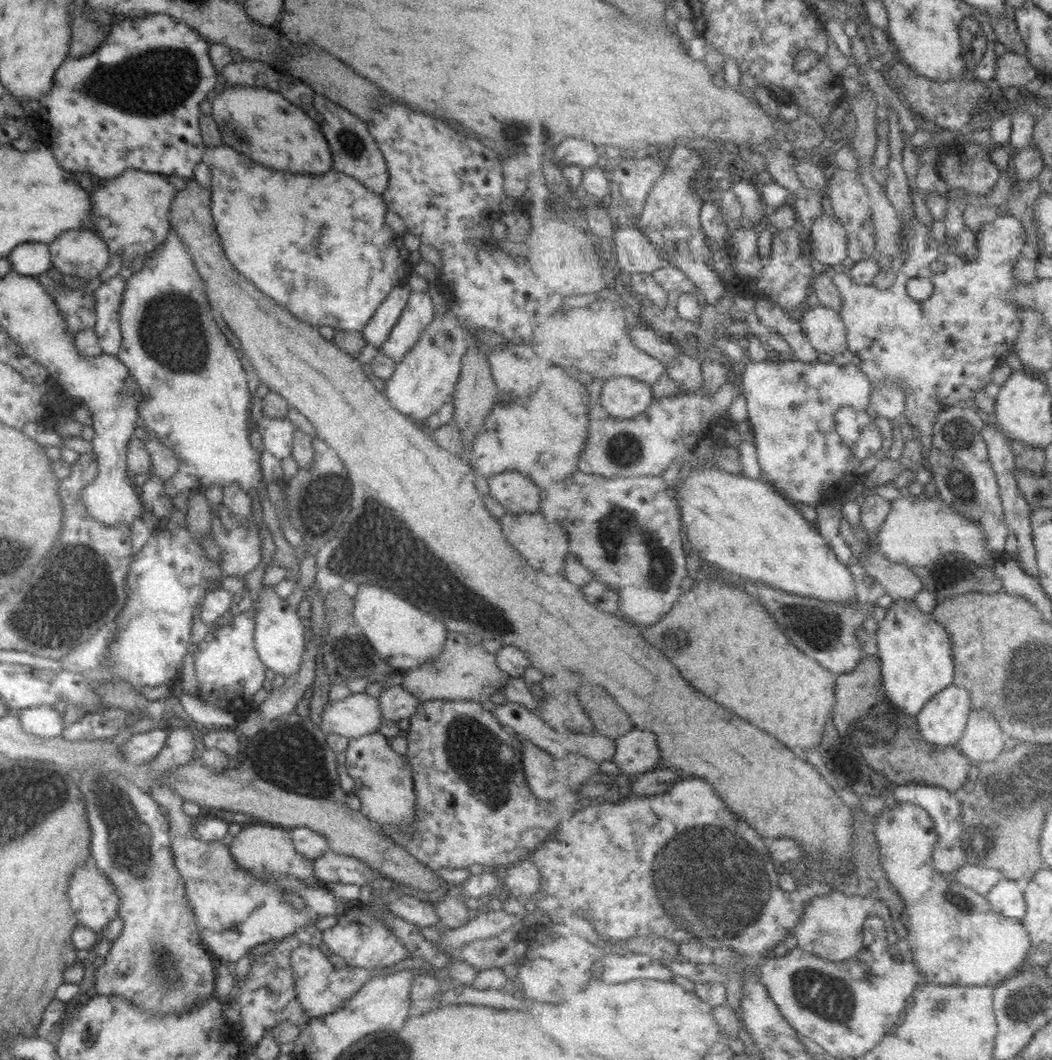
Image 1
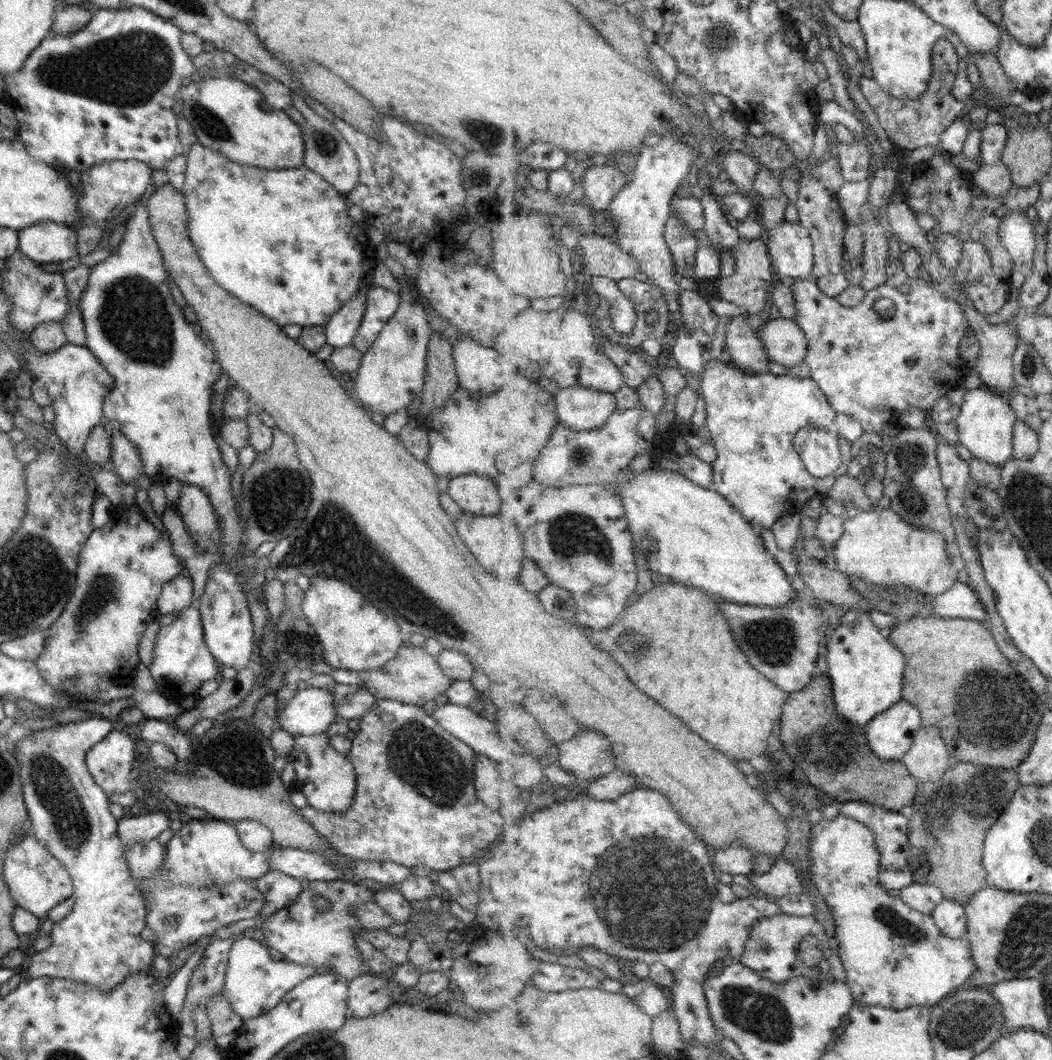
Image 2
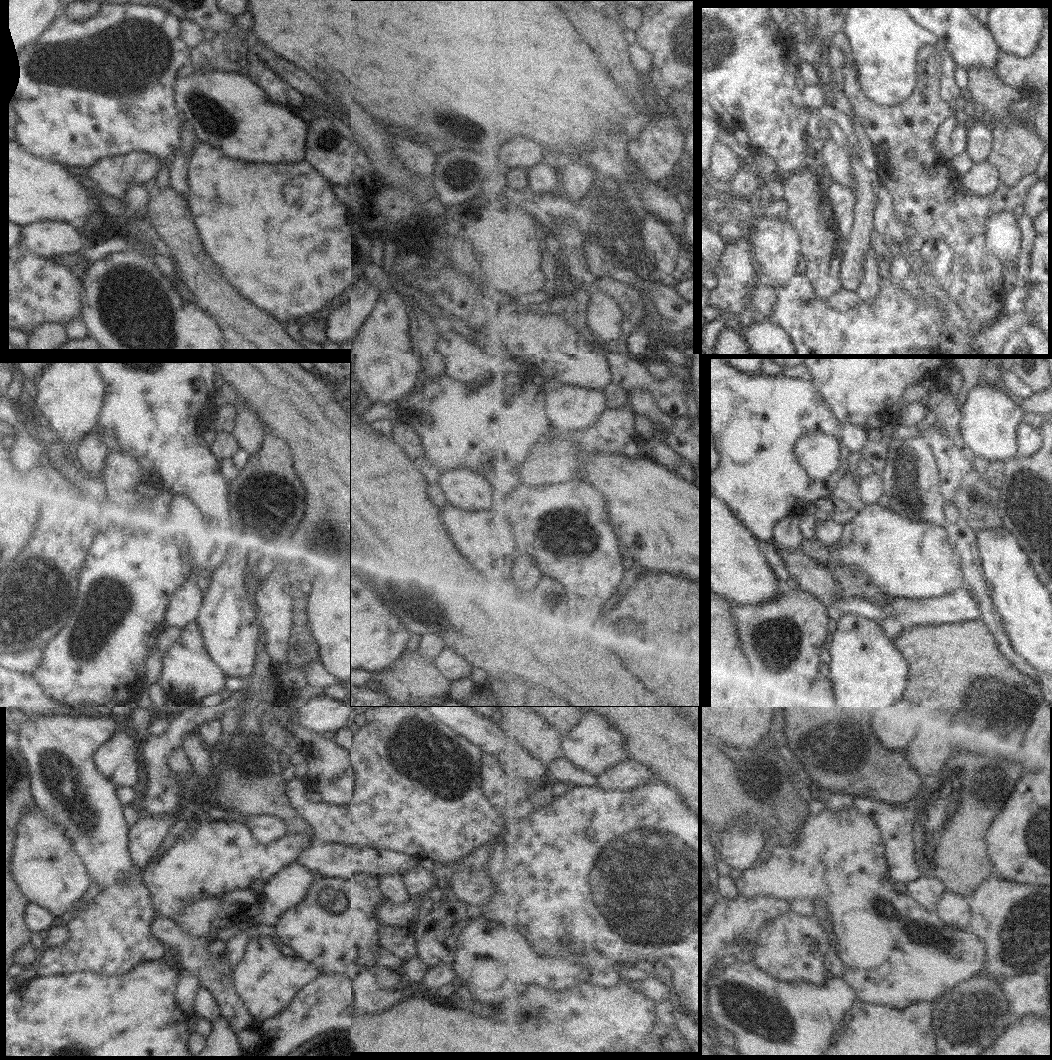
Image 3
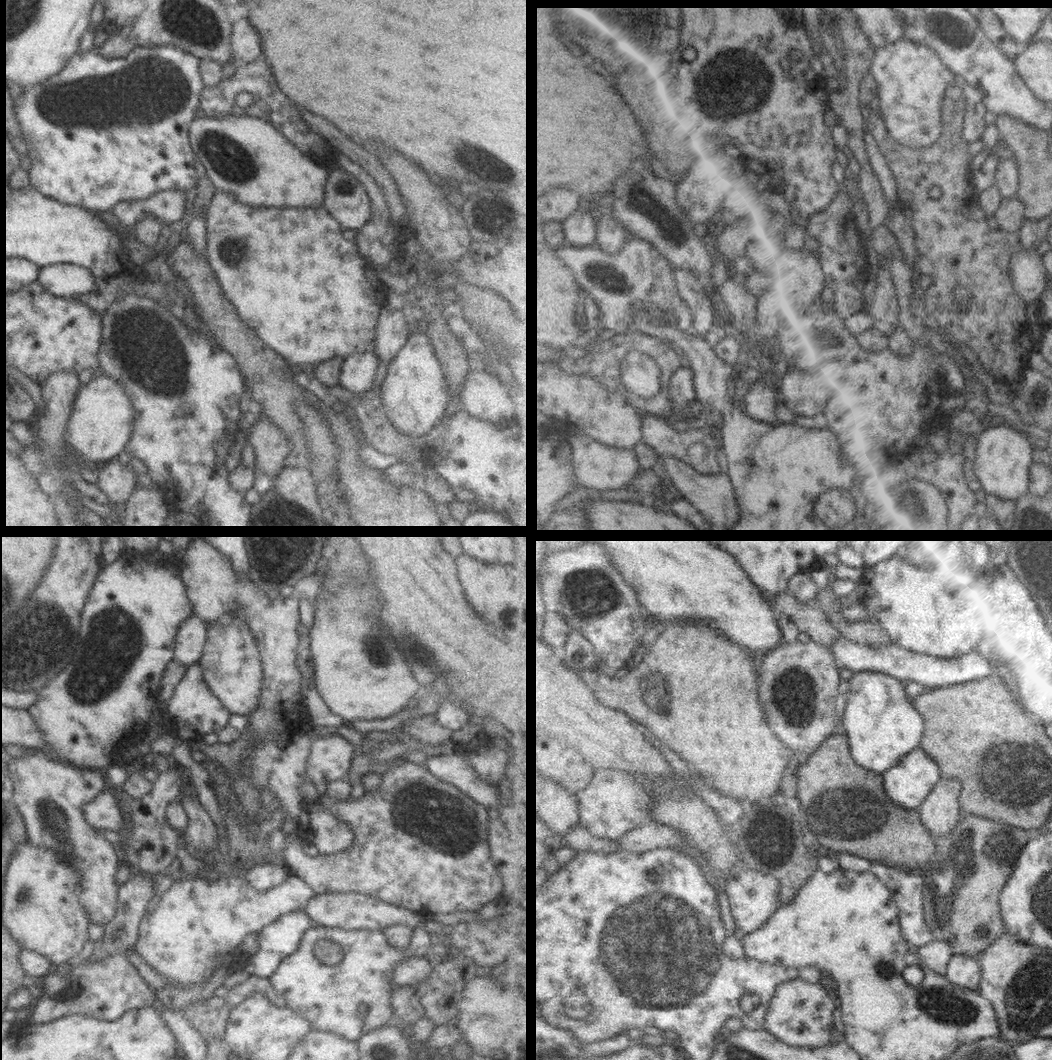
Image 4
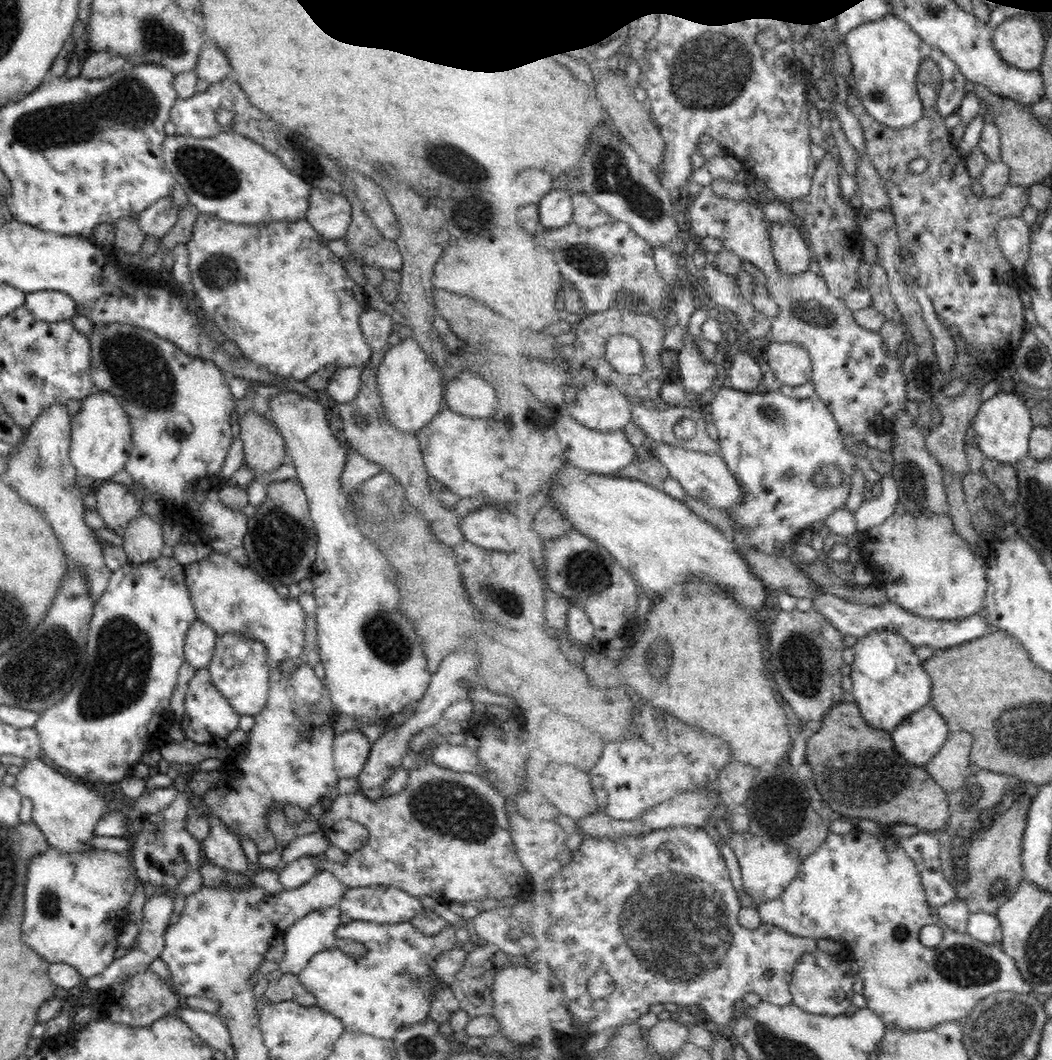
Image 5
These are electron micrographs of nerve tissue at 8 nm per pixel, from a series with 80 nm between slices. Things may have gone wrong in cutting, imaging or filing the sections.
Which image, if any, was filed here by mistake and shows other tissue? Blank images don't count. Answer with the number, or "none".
none

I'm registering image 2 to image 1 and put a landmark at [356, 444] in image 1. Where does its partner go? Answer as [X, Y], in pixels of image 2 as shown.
[316, 441]

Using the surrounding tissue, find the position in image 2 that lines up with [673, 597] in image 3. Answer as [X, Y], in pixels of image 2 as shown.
[682, 600]

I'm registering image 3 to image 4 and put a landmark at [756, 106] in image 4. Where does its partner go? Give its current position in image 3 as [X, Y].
[727, 67]

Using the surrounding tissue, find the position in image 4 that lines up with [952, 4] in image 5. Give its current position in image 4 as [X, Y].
[977, 31]

